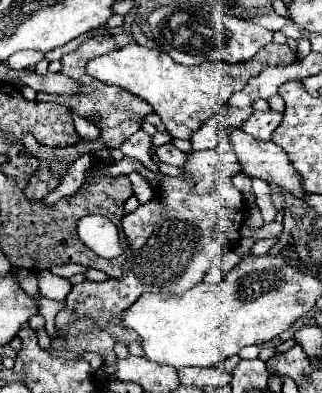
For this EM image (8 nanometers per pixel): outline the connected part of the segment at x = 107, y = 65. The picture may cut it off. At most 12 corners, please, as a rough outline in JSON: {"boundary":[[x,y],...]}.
{"boundary":[[129,43],[91,59],[87,75],[123,87],[191,135],[269,65],[291,65],[269,43],[243,63],[179,65]]}

